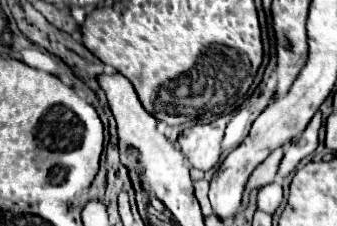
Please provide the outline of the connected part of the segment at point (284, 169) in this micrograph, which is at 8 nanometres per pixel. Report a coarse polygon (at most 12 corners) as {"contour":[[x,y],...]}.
{"contour":[[321,113],[301,137],[289,141],[279,165],[287,177],[301,159],[317,149]]}

